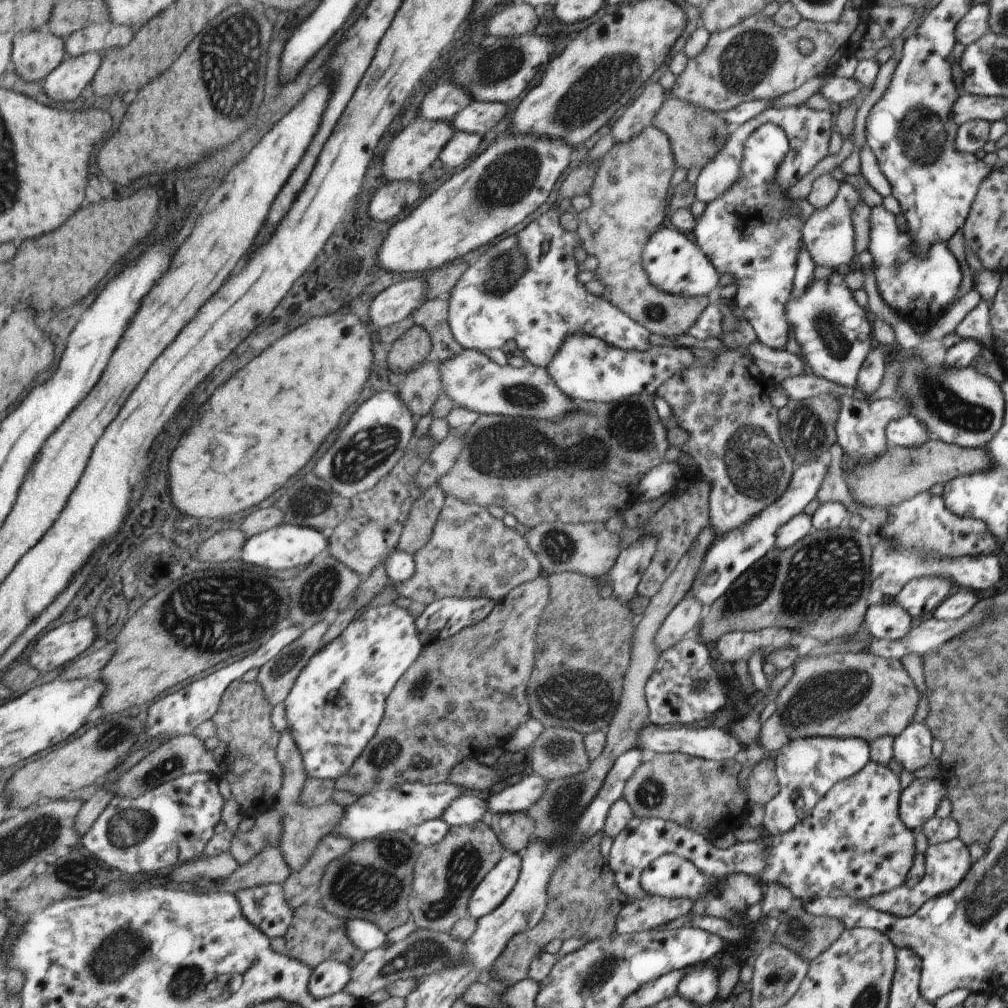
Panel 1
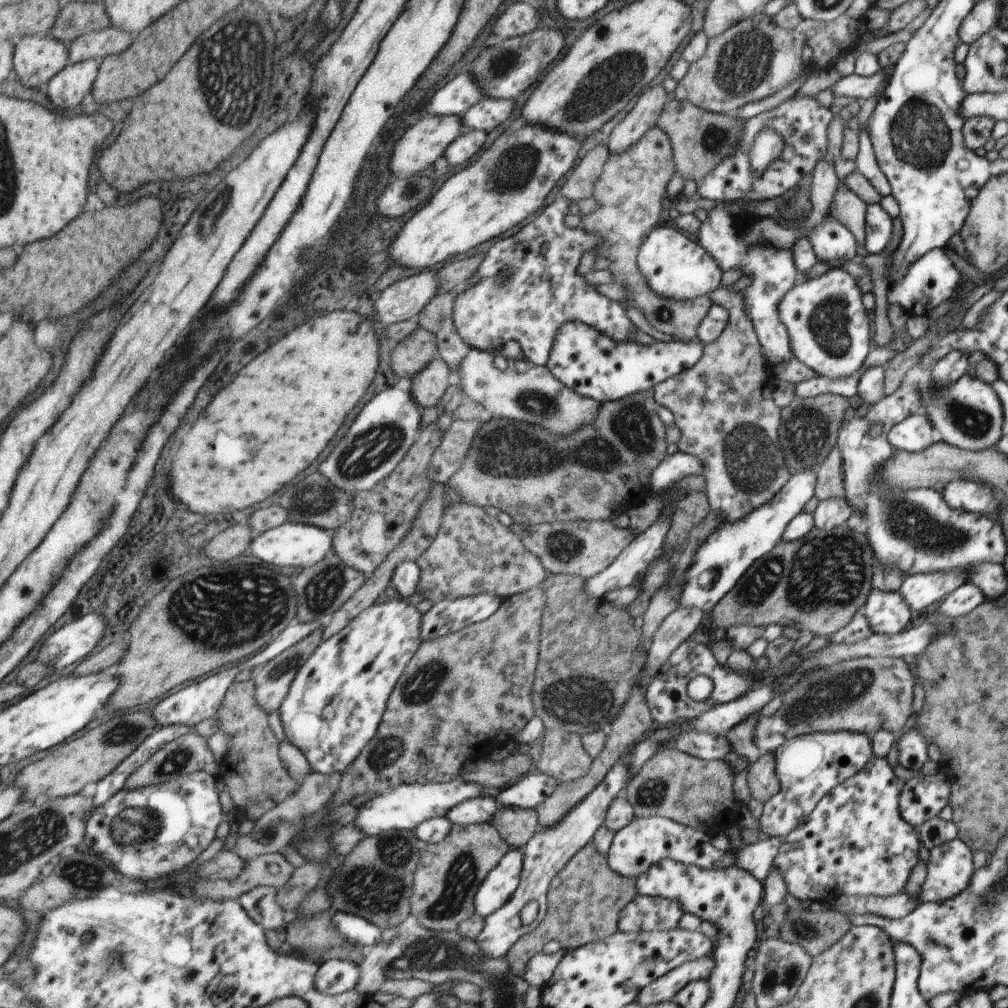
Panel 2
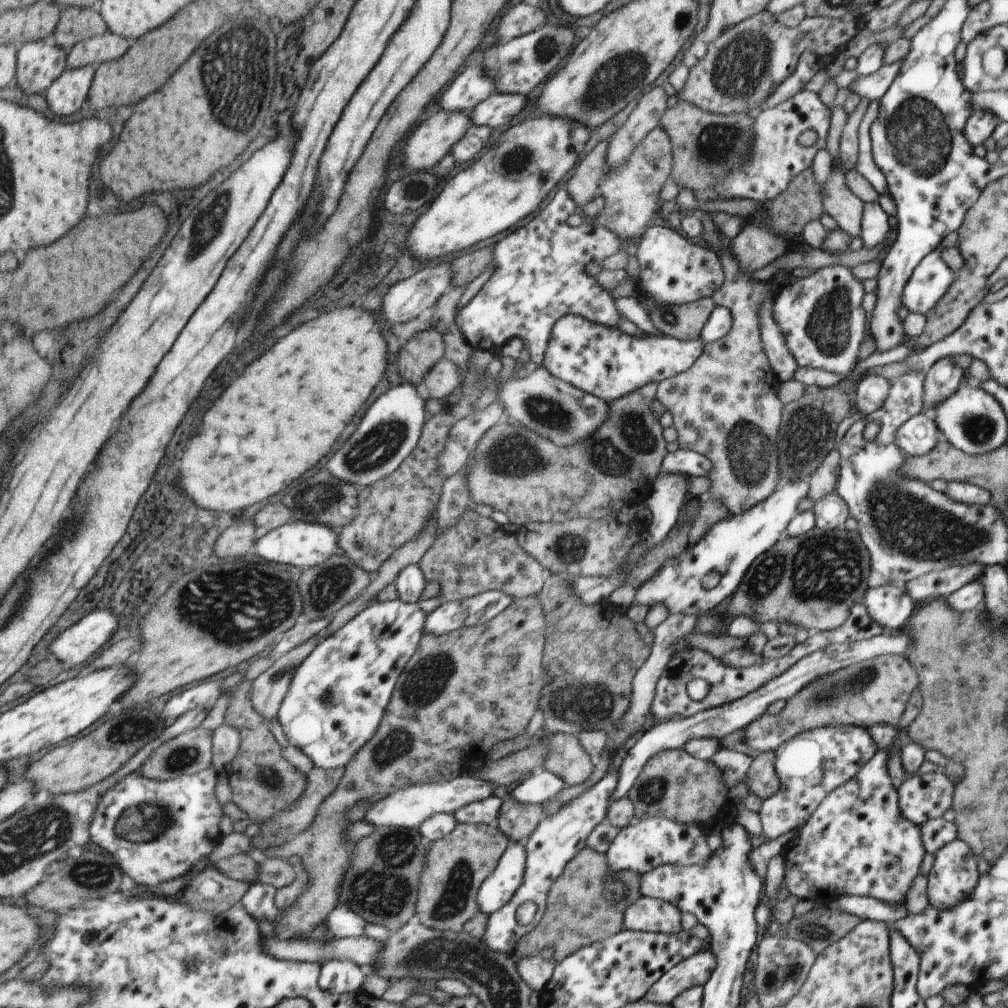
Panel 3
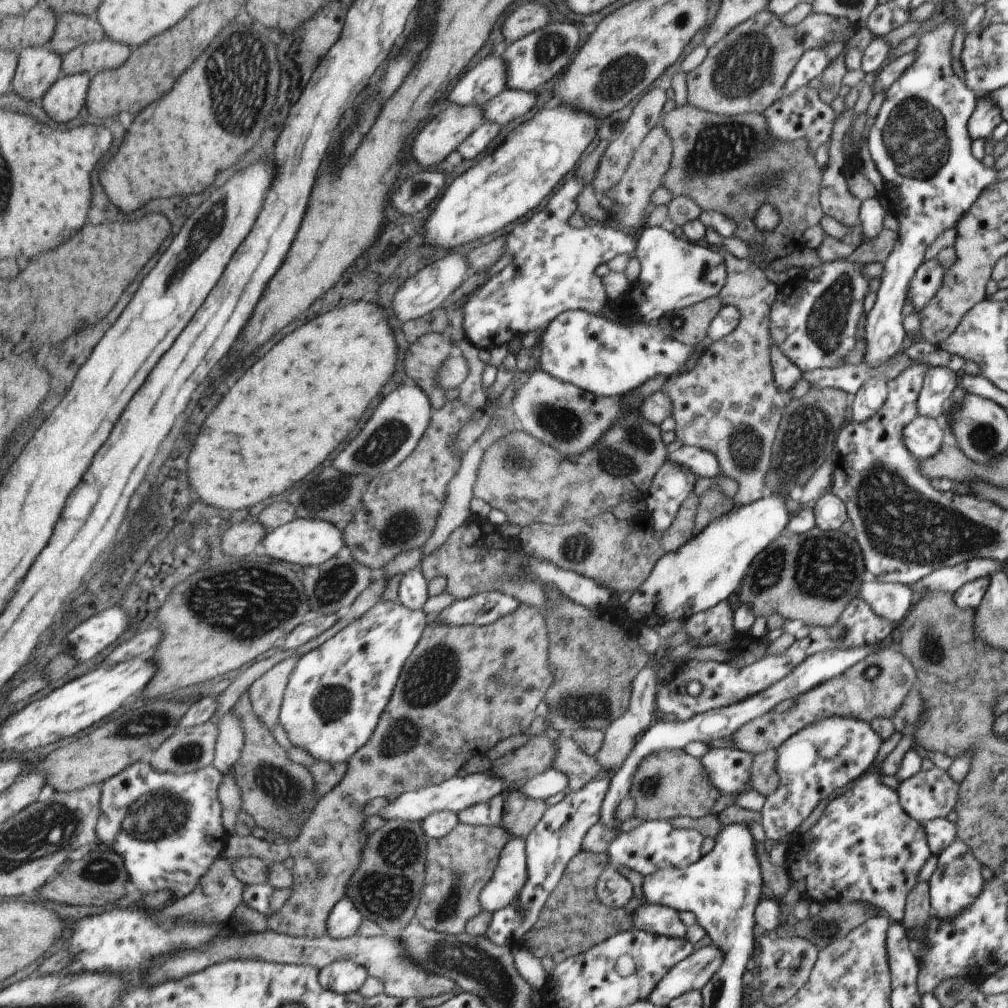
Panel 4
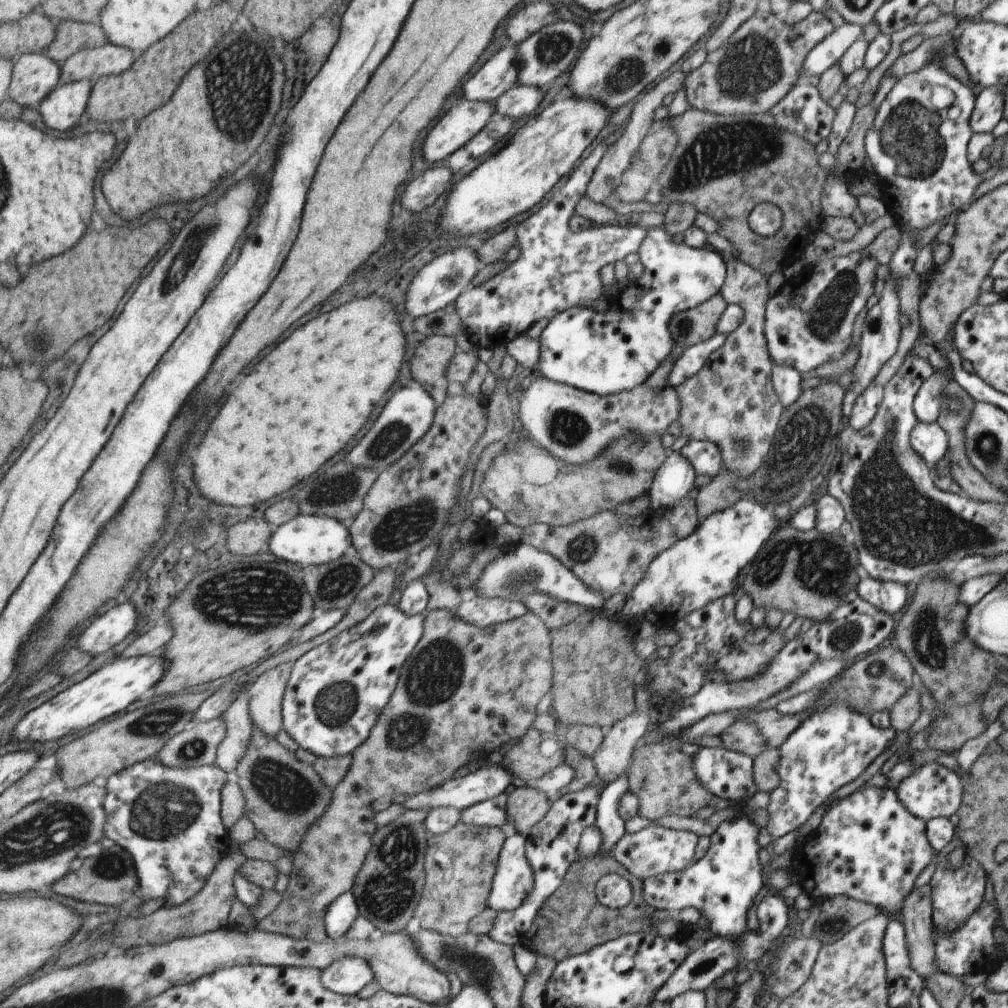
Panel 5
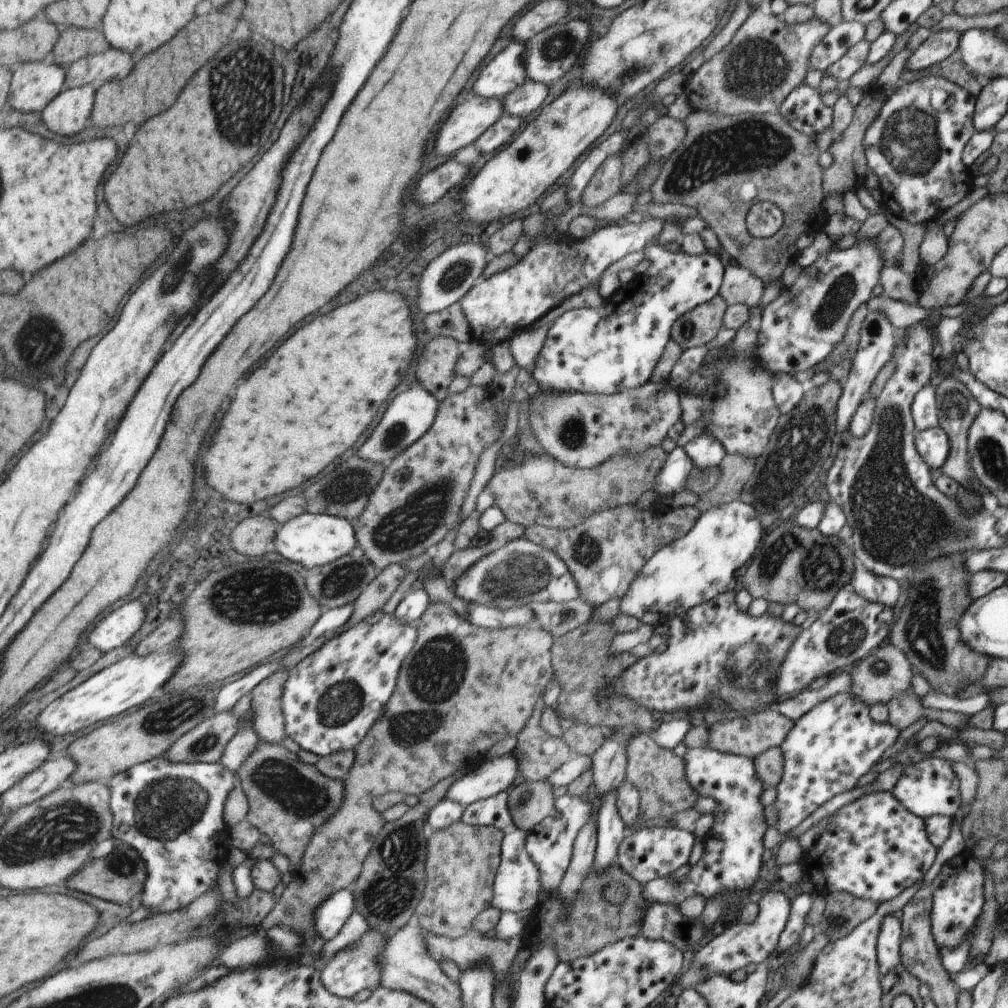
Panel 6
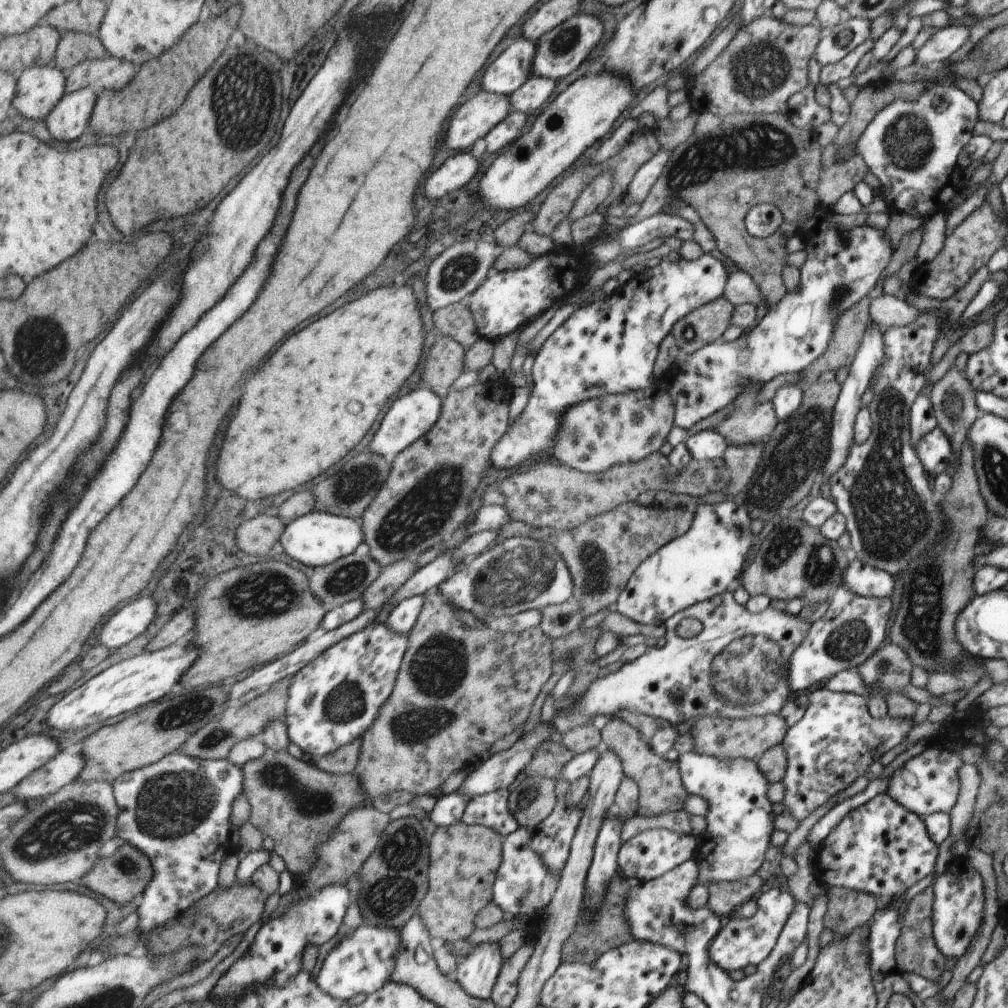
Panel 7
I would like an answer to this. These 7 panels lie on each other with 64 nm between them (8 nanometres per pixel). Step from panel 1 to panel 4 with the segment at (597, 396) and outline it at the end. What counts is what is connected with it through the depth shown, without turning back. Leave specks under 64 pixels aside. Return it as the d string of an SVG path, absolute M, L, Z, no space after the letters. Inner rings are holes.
M666 225L641 230L635 252L641 264L641 272L633 283L633 290L623 298L631 314L627 325L580 309L564 311L541 336L538 362L542 371L596 396L618 399L638 390L652 377L674 376L686 364L693 350L664 333L659 325L660 319L670 311L683 309L718 295L727 277L725 258L709 244L691 243L686 238L677 238Z

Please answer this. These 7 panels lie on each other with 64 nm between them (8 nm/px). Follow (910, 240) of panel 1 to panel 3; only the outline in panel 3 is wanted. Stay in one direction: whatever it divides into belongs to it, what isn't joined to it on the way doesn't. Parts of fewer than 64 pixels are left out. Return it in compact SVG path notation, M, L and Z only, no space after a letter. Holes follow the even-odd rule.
M878 201L865 203L860 234L863 244L868 248L874 248L886 240L889 232L888 215ZM932 251L915 268L911 279L903 290L903 306L910 313L925 315L942 300L955 280L956 272L950 269L940 257L940 252Z

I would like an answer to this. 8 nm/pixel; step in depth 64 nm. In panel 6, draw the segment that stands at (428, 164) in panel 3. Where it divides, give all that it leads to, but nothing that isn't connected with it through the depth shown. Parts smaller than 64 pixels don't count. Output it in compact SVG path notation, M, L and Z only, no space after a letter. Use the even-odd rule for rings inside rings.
M482 96L466 98L452 110L452 116L448 116L444 128L438 132L436 154L452 156L460 148L480 138L484 132L498 123L505 113L503 100Z

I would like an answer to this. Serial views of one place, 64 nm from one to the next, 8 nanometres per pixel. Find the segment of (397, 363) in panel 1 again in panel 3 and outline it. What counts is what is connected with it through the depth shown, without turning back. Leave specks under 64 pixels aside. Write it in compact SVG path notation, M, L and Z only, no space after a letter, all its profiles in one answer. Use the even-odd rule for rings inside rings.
M436 329L419 332L399 353L399 371L405 382L422 387L425 376L444 356L444 340Z

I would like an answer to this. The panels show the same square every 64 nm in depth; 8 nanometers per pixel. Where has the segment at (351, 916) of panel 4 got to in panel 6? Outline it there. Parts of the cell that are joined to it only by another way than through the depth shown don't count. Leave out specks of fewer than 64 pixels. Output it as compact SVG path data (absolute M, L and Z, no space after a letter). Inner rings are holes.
M352 888L335 892L316 915L317 931L325 938L332 940L342 932L346 922L352 916L352 908L355 908L355 895Z

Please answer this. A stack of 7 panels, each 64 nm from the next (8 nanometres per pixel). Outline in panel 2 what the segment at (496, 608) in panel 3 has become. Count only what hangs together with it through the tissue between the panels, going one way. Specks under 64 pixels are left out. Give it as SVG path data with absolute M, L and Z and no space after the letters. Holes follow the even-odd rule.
M482 593L480 596L438 601L428 612L423 613L421 622L422 641L446 636L447 634L452 634L453 632L462 630L462 628L486 620L497 611L497 608L500 608L504 600L506 600L506 598L496 593Z

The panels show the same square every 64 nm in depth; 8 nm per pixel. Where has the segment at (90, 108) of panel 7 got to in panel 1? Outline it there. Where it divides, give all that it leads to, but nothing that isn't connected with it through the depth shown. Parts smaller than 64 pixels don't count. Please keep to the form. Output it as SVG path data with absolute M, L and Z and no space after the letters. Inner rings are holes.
M88 53L79 57L68 56L45 81L47 93L58 102L78 100L84 90L94 84L104 61L103 53Z

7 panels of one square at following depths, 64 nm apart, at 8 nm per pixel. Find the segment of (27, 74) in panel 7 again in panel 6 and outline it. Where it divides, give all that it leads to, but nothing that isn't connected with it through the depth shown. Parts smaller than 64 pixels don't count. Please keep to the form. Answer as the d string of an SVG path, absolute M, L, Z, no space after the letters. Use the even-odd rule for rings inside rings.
M51 59L23 63L16 70L10 105L23 113L43 113L66 90L68 69Z

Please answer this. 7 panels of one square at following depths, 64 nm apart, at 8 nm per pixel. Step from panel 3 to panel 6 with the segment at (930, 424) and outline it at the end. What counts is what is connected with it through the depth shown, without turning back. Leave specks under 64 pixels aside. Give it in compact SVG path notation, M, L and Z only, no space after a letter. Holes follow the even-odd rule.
M940 426L916 432L915 444L924 462L936 474L939 473L951 452L950 437L947 432Z

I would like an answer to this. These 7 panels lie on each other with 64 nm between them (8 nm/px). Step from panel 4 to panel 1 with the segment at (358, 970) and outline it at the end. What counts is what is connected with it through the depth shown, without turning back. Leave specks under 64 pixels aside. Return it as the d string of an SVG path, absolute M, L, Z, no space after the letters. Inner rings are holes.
M330 959L314 969L311 991L316 998L335 998L352 982L353 966L340 959Z

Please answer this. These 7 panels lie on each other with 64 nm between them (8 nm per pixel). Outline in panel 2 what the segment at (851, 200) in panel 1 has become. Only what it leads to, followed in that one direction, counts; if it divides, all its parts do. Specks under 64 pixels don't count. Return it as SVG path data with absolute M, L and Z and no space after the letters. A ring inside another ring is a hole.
M827 214L822 224L807 239L812 243L813 251L820 261L828 262L834 259L844 261L857 257L857 240L851 230L833 215Z

